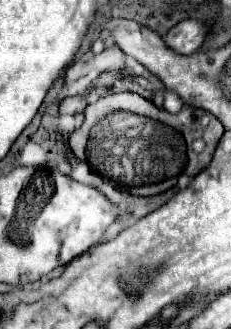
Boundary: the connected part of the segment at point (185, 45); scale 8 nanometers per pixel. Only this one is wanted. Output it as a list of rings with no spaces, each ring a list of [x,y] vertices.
[[[183,19],[173,29],[169,29],[165,43],[181,55],[191,55],[197,49],[201,49],[205,39],[207,39],[207,25],[203,21]]]

